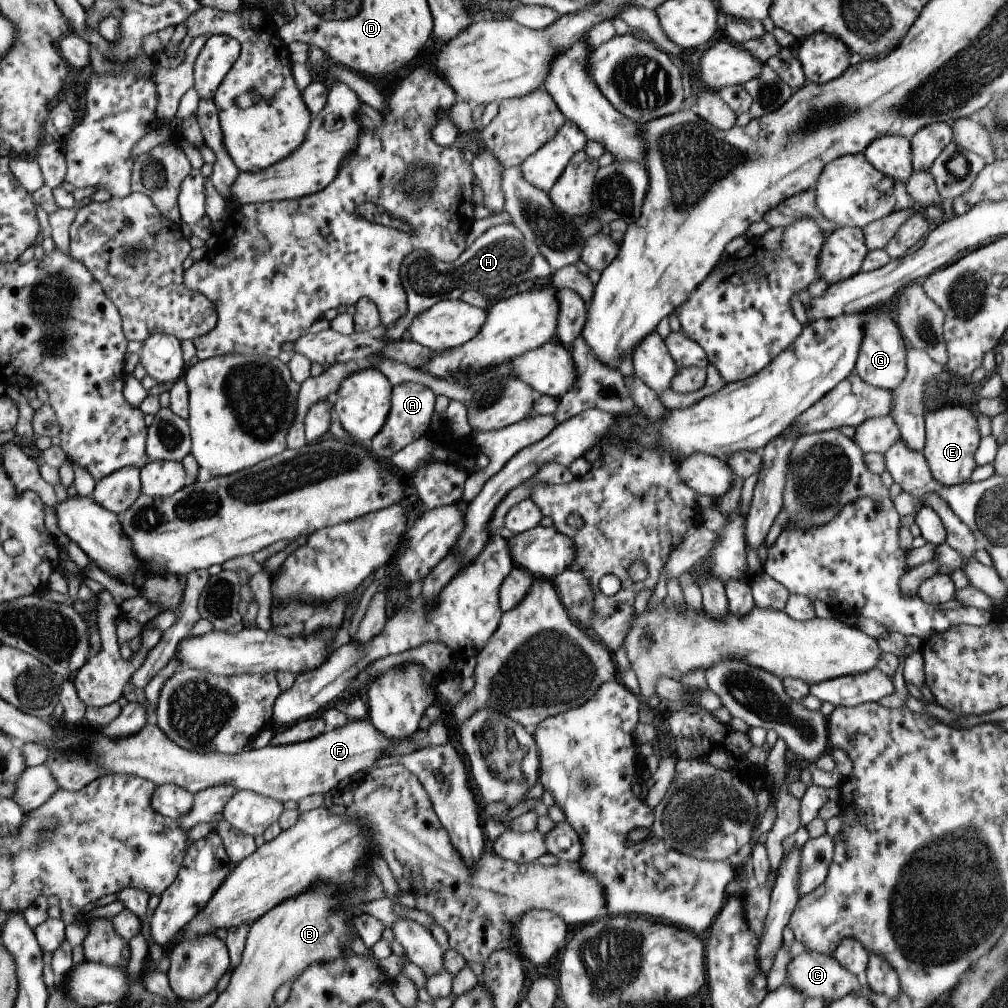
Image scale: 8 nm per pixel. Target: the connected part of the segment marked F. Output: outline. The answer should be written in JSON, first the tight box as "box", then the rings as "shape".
{"box":[46,720,396,803],"shape":[[[369,720],[350,721],[349,724],[332,731],[326,731],[318,737],[308,741],[301,741],[290,745],[273,746],[267,745],[262,749],[244,749],[236,755],[224,755],[215,751],[199,752],[188,751],[174,742],[171,742],[159,730],[157,725],[146,724],[144,728],[126,739],[108,739],[102,734],[97,734],[98,741],[87,738],[85,746],[80,751],[69,751],[68,753],[57,753],[50,755],[46,764],[51,769],[60,788],[73,792],[80,791],[90,782],[99,777],[125,773],[151,781],[154,785],[166,785],[173,783],[175,786],[196,794],[209,787],[225,785],[234,789],[247,789],[257,794],[271,797],[272,799],[285,803],[289,800],[300,801],[308,796],[326,795],[331,792],[342,780],[354,774],[369,770],[385,754],[385,750],[396,743],[390,743]]]}

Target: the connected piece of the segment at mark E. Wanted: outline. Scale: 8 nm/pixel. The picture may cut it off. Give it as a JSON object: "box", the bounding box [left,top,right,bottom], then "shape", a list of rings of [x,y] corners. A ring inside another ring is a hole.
{"box":[922,404,980,489],"shape":[[[946,404],[936,408],[936,411],[928,411],[925,416],[925,448],[922,454],[934,481],[944,489],[969,482],[972,472],[977,468],[975,453],[980,440],[977,418],[965,406]]]}

